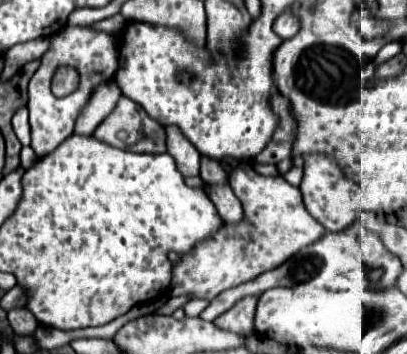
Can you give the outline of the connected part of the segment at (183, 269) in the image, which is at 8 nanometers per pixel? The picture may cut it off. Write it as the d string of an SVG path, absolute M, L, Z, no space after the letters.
M239 165L229 175L231 189L239 197L243 205L243 219L237 223L223 223L213 235L199 241L189 253L177 255L171 253L169 259L173 263L173 281L171 281L171 295L179 297L185 295L187 299L215 299L221 291L227 291L231 287L237 287L241 283L247 283L261 275L263 271L271 271L279 265L283 265L289 257L293 257L301 247L315 243L325 233L323 225L317 223L305 209L301 191L293 185L289 185L281 175L277 177L263 177L249 165Z

